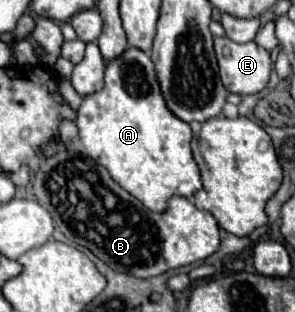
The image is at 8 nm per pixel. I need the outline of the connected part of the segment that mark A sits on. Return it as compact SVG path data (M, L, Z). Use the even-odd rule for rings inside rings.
M128 48L108 64L104 88L82 100L76 126L88 156L100 162L100 166L104 166L124 190L148 206L148 210L164 212L168 198L192 198L202 190L200 170L190 152L192 130L166 108L154 64L146 52Z

